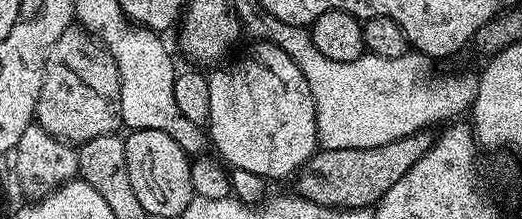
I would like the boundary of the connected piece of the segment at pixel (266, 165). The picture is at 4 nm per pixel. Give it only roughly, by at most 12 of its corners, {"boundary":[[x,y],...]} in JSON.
{"boundary":[[262,41],[208,75],[220,161],[292,179],[319,149],[299,64]]}

